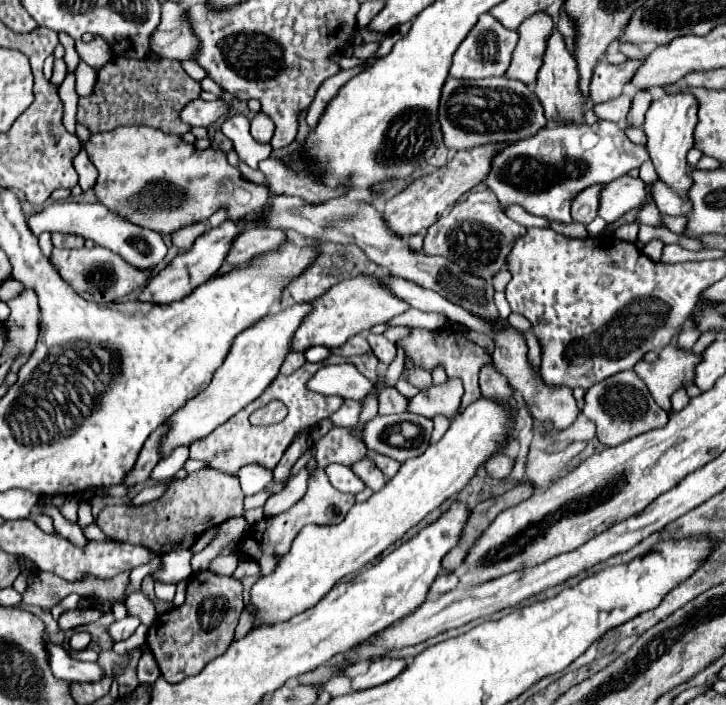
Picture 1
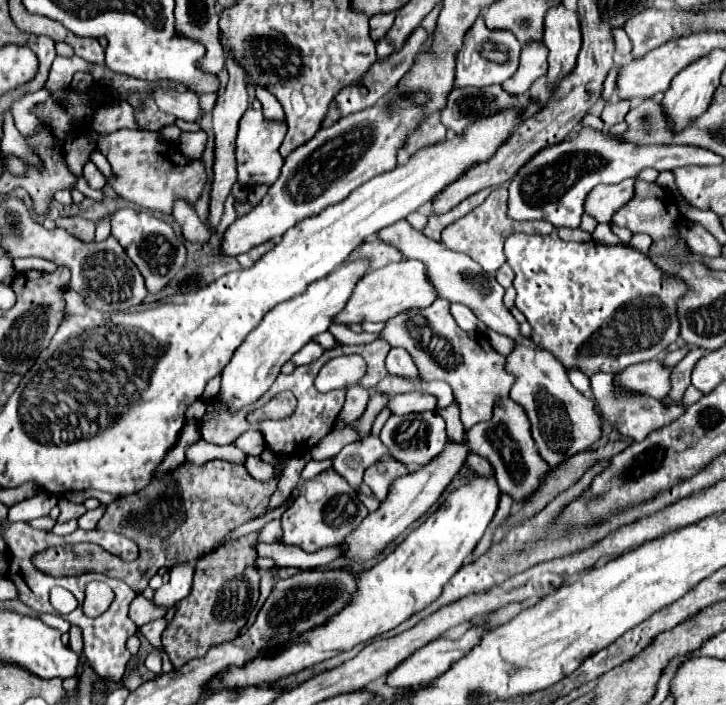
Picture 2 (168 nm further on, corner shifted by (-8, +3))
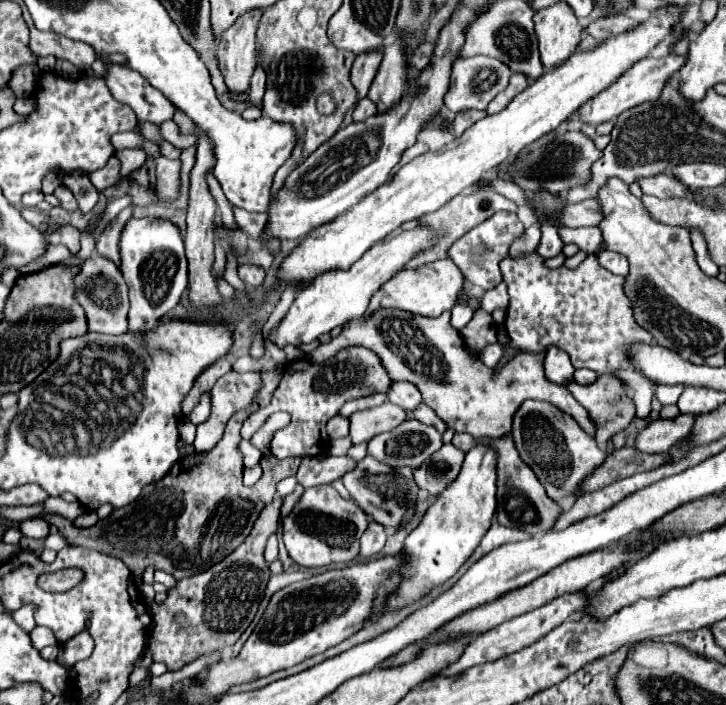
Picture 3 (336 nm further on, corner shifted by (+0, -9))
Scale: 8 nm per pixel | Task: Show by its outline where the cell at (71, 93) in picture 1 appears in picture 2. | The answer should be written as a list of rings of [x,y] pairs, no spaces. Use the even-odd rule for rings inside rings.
[[[94,148],[92,150],[92,154],[90,154],[90,160],[102,170],[102,174],[106,176],[106,178],[110,178],[112,176],[112,170],[110,170],[110,164],[108,164],[108,160],[106,160],[106,156],[98,150],[98,148]]]

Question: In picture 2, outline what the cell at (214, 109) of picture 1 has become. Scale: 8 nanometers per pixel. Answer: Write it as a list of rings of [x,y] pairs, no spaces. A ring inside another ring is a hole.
[[[156,90],[156,104],[162,112],[172,114],[176,118],[182,118],[186,122],[196,122],[196,118],[202,116],[200,112],[200,98],[194,92],[176,94],[170,90]]]

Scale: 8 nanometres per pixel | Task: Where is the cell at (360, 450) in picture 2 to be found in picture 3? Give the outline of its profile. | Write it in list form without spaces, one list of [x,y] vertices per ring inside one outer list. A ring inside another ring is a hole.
[[[328,456],[324,460],[304,458],[298,472],[296,472],[296,480],[304,488],[312,488],[312,486],[320,486],[320,484],[332,484],[334,480],[342,478],[344,472],[352,470],[354,466],[356,466],[356,462],[348,456],[338,456],[338,458]]]

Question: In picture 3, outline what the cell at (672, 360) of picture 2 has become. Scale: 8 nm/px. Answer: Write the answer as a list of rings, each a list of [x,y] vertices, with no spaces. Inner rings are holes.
[[[632,366],[620,368],[614,372],[616,378],[622,380],[624,386],[628,386],[634,394],[634,404],[636,404],[636,418],[648,420],[650,416],[650,402],[654,398],[654,382],[644,378],[640,372],[634,372]]]

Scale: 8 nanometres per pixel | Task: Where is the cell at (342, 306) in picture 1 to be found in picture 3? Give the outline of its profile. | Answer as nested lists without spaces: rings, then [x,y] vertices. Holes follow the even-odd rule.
[[[450,258],[420,266],[416,270],[402,270],[392,280],[388,280],[384,288],[376,292],[376,296],[372,296],[366,316],[376,312],[378,308],[400,308],[420,316],[440,316],[440,312],[452,310],[464,288],[464,282],[466,282],[464,274],[456,268],[456,264]]]

